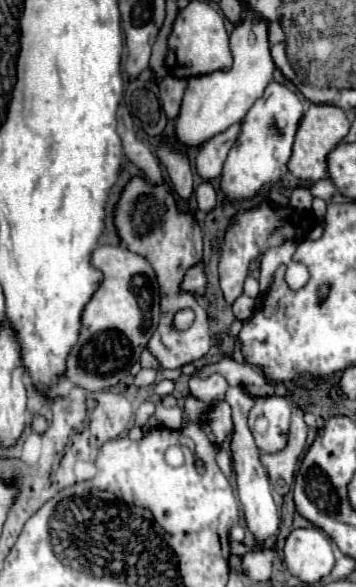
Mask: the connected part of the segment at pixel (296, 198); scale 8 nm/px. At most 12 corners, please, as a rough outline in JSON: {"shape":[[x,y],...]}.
{"shape":[[294,188],[290,206],[302,212],[312,208],[312,194]]}

